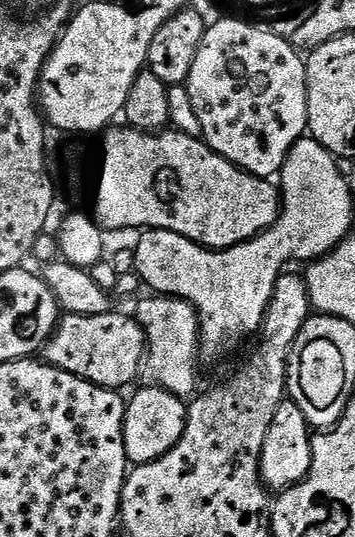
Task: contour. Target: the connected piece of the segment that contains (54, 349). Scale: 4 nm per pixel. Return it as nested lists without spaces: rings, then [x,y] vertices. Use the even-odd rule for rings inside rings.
[[[117,311],[104,315],[67,313],[44,346],[44,360],[101,389],[122,391],[125,385],[133,386],[138,372],[143,372],[147,352],[146,332],[137,316]]]

